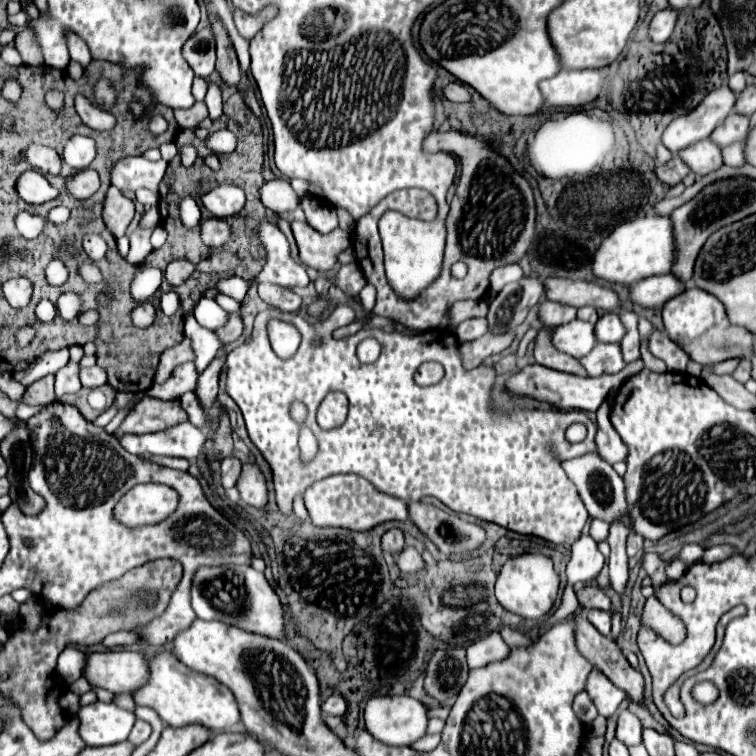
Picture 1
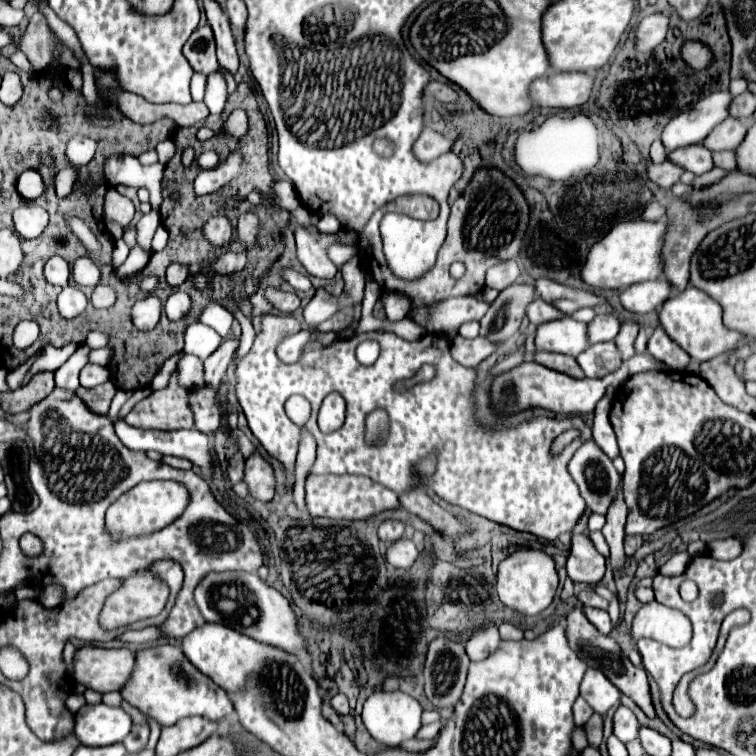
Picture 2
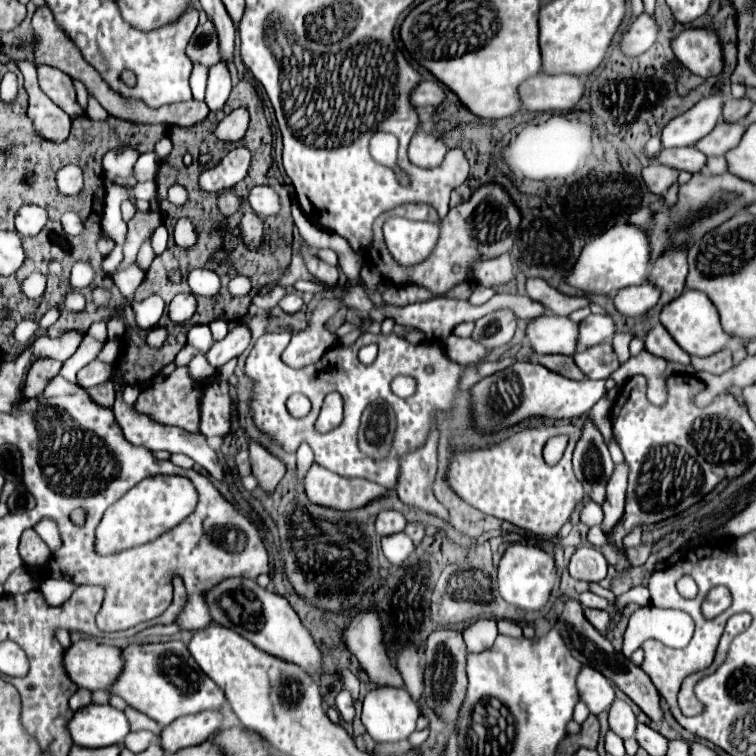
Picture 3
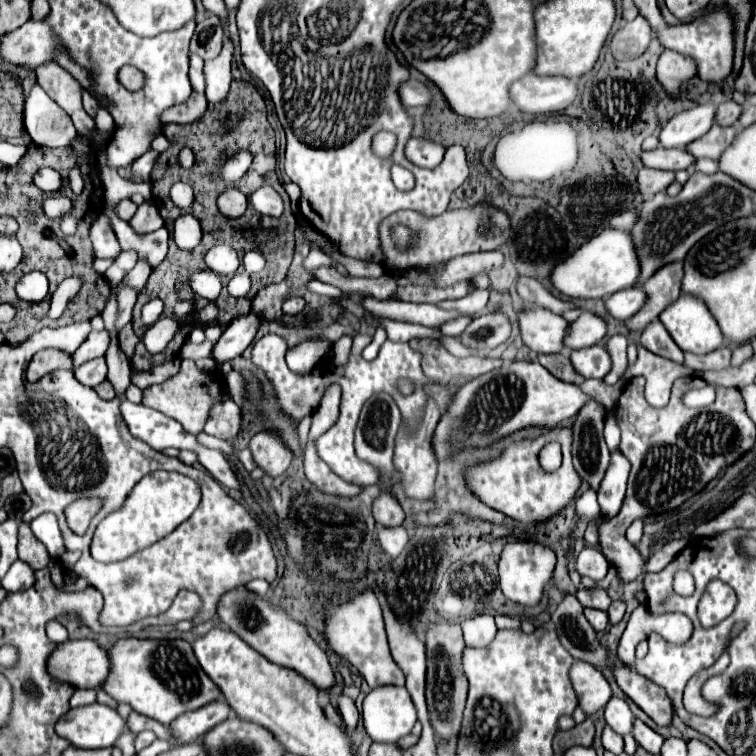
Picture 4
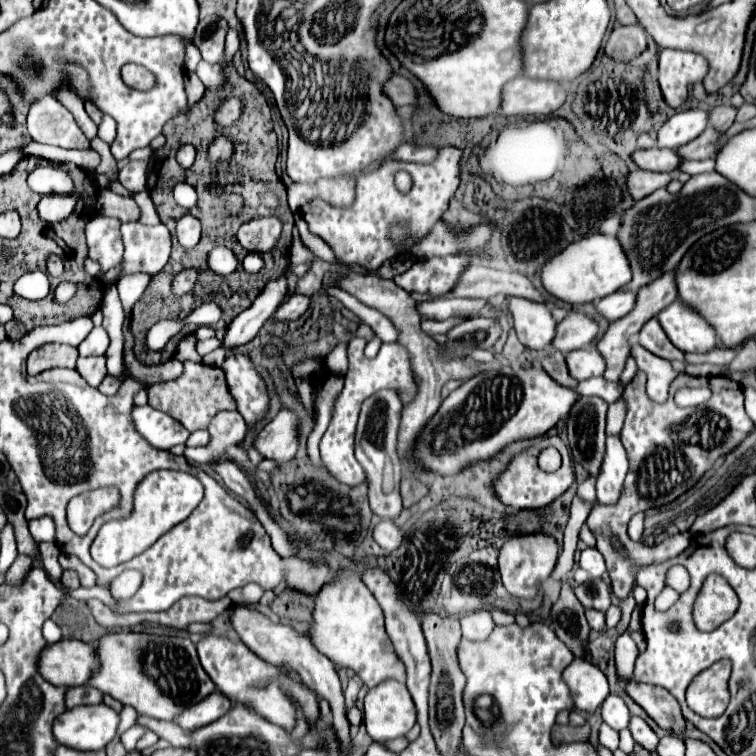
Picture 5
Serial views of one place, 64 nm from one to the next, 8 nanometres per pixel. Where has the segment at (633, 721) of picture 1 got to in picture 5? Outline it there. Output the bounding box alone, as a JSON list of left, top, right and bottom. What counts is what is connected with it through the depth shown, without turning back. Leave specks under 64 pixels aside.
[602,694,630,730]

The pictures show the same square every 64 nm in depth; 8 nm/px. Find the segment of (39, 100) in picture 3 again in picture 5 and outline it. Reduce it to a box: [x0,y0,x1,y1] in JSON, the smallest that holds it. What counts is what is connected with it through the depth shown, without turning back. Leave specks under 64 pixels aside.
[28,98,90,148]

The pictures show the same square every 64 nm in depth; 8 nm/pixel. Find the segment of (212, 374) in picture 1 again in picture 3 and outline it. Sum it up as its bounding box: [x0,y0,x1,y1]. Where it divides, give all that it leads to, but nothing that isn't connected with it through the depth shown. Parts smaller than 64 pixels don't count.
[206,322,250,368]

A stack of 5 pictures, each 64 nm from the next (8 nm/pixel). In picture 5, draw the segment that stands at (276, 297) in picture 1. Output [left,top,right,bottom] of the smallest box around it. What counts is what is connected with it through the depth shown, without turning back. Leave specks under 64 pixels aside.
[274,294,310,322]

